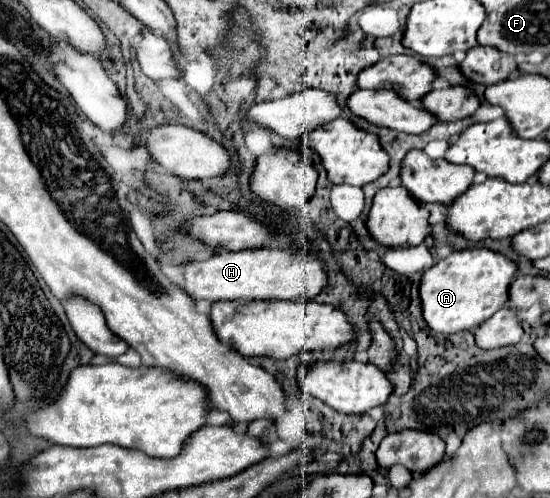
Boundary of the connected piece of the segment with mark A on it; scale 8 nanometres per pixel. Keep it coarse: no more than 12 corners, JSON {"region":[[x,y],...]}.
{"region":[[490,248],[422,274],[432,330],[472,330],[508,302],[518,264]]}

